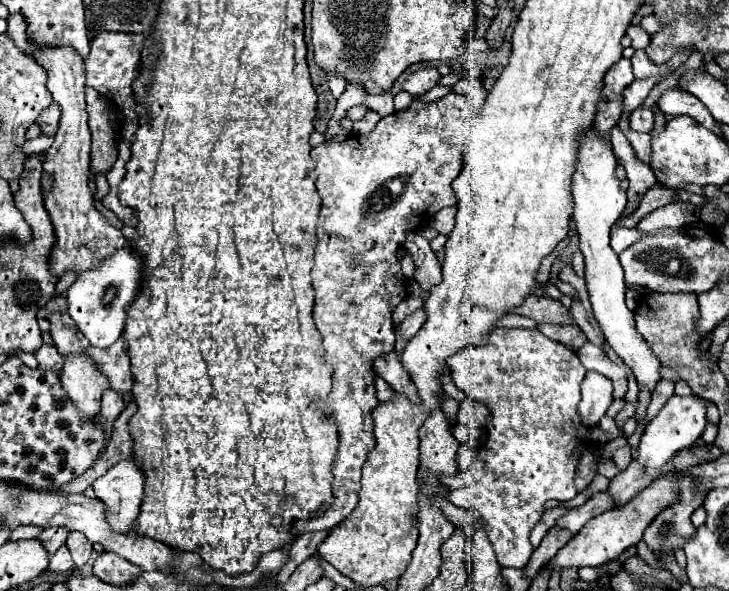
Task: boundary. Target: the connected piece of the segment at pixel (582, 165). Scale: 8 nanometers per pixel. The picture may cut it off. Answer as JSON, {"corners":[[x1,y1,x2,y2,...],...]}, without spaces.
{"corners":[[596,131,584,133,584,137,580,139,578,165,572,181,572,219,576,221,580,251,586,261,586,287,594,309,594,317,600,323,600,329,610,347,632,369,638,385,646,385,652,391,654,385,660,381,660,361,652,355,652,351,648,351,646,341,638,335,634,327,634,313,624,303,624,271,618,261,618,255,610,247,610,229,626,207,626,193,620,191,620,181,614,175,614,167,616,157,612,153,612,147,608,147,608,143,600,143,600,139,596,139]]}

